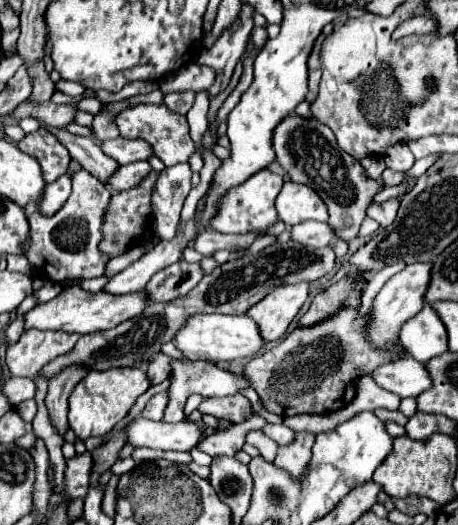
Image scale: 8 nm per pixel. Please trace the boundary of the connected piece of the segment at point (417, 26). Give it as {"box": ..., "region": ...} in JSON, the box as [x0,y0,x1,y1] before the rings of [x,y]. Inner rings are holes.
{"box":[392,16,434,40],"region":[[[422,16],[410,18],[406,24],[402,24],[396,32],[393,32],[392,39],[398,40],[402,36],[414,34],[414,32],[430,32],[432,28],[434,28],[434,20],[430,20],[430,18],[422,18]]]}

